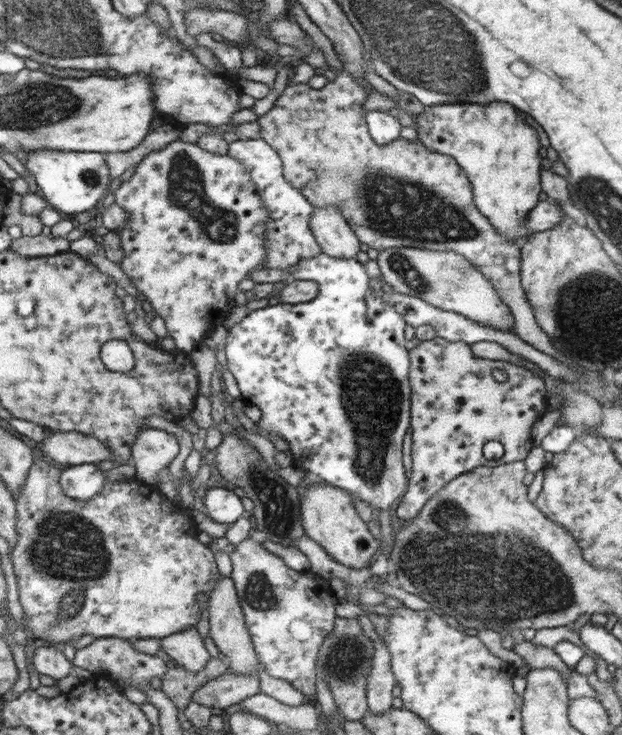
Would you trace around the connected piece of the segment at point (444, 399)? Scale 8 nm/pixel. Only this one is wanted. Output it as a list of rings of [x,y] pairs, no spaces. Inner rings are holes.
[[[435,336],[430,340],[414,341],[409,349],[411,353],[411,371],[409,380],[412,383],[412,427],[410,455],[412,465],[409,475],[409,496],[405,504],[397,508],[395,514],[406,521],[413,519],[425,506],[427,499],[432,498],[444,484],[453,477],[469,472],[472,468],[487,465],[496,467],[502,464],[523,461],[527,456],[529,428],[546,412],[545,388],[543,382],[535,375],[531,376],[526,368],[513,366],[501,360],[486,360],[473,356],[470,345],[464,342],[449,342],[443,337]],[[491,370],[503,370],[507,378],[497,382],[491,376]],[[497,440],[501,443],[503,453],[498,459],[487,460],[481,453],[485,442]]]

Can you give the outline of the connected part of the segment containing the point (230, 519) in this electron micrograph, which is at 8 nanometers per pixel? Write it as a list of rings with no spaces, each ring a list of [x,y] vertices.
[[[210,487],[203,490],[203,512],[211,520],[219,524],[230,525],[243,514],[241,500],[231,490],[223,490],[223,487]]]

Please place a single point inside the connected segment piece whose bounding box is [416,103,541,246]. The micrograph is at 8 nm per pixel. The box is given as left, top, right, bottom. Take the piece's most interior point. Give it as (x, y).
(497, 150)

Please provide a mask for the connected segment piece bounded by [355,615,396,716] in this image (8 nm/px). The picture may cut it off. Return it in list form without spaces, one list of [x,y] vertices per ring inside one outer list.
[[[359,615],[355,619],[359,621],[363,632],[373,645],[372,662],[367,678],[367,704],[368,714],[379,716],[391,708],[391,690],[396,684],[390,671],[390,654],[384,643],[379,641],[371,621],[365,615]]]

